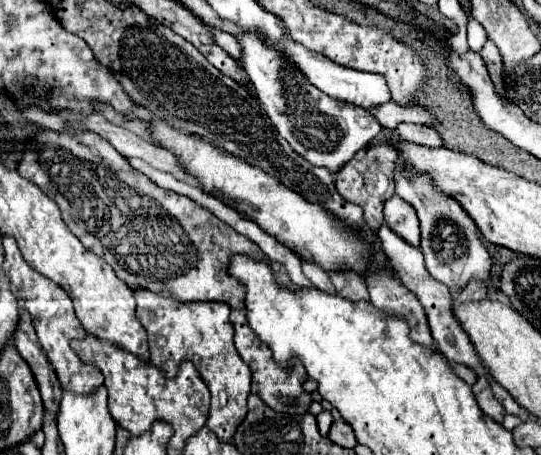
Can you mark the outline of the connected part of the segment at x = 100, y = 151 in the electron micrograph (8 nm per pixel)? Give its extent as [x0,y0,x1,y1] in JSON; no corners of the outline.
[17,128,311,412]

